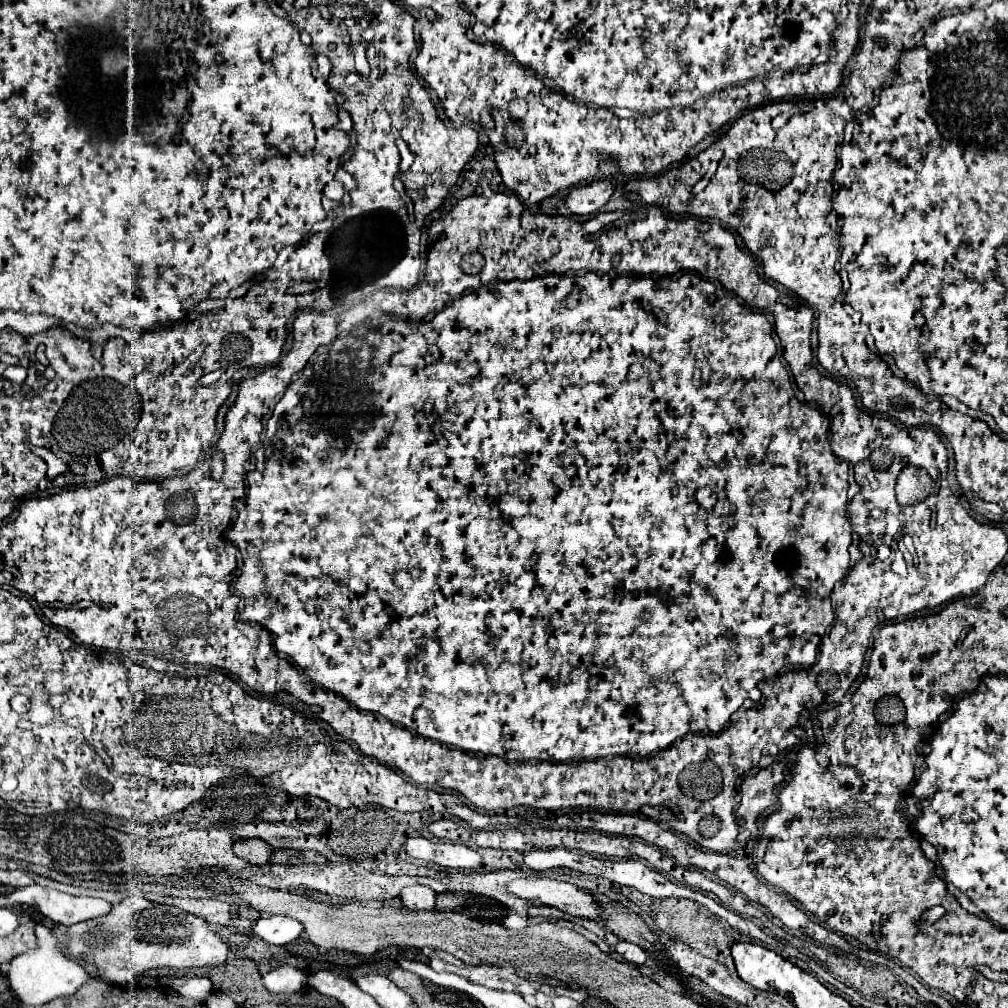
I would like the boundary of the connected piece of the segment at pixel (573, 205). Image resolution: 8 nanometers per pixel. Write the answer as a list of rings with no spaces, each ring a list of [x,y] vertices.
[[[594,181],[574,187],[566,197],[566,205],[574,215],[594,215],[606,205],[612,193],[614,185],[610,181]]]

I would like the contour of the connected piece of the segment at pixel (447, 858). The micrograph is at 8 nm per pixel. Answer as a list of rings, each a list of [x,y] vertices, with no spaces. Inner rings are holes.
[[[424,837],[408,839],[406,853],[414,859],[432,861],[452,869],[474,869],[474,867],[480,867],[482,863],[480,855],[462,843],[442,843],[442,841],[430,841]]]

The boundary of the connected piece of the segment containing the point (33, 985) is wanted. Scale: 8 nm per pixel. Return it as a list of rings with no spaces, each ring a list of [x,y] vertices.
[[[52,935],[42,937],[42,945],[38,949],[16,955],[10,961],[10,971],[8,971],[10,989],[20,999],[22,1005],[44,1005],[52,999],[74,995],[78,991],[78,987],[88,979],[90,979],[90,975],[82,969],[82,965],[78,961],[68,959],[56,947],[56,939]]]

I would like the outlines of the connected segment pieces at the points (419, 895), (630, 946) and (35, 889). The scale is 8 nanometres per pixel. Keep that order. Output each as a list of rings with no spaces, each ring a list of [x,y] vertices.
[[[408,885],[400,891],[404,907],[412,911],[432,911],[436,903],[436,893],[426,885]]]
[[[620,941],[614,949],[630,965],[644,965],[646,959],[648,959],[648,955],[646,955],[646,951],[642,947],[638,947],[634,943],[628,943],[628,941]]]
[[[30,885],[30,887],[14,891],[14,901],[32,905],[44,917],[62,925],[74,925],[80,921],[96,919],[100,915],[106,915],[112,907],[104,899],[76,897],[76,895],[68,895],[68,893],[42,887],[42,885]]]

